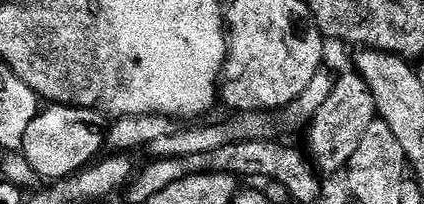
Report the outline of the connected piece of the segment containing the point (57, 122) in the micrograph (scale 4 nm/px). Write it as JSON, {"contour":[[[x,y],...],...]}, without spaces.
{"contour":[[[49,105],[46,108],[46,111],[44,108],[37,114],[31,125],[27,125],[27,133],[19,147],[25,160],[31,165],[34,176],[41,178],[42,175],[49,179],[45,181],[67,179],[90,166],[102,154],[106,128],[103,125],[101,127],[102,116],[96,110],[60,105]]]}

